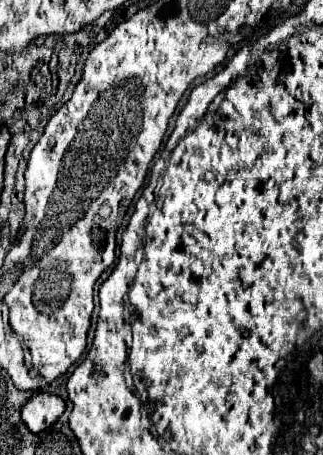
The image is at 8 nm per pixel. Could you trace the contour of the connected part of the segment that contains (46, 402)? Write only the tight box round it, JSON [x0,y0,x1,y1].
[21,392,65,434]

